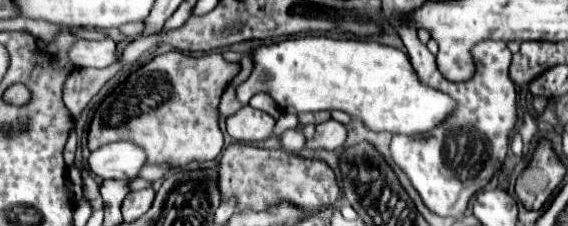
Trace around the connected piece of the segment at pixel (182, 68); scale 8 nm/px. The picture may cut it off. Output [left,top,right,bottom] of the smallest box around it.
[89,52,241,166]

